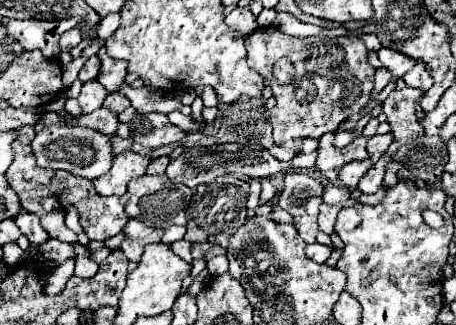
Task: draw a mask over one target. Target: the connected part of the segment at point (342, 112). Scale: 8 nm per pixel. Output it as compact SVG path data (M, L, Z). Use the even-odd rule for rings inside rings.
M262 27L256 29L252 35L246 37L246 51L248 51L248 65L256 69L262 77L264 83L272 85L274 97L276 97L276 107L272 109L272 127L274 127L274 143L282 147L300 147L304 137L314 137L320 139L328 131L336 131L342 121L346 121L350 115L362 111L366 103L370 101L370 91L374 87L374 67L368 63L368 49L364 41L356 35L350 37L290 37L278 29ZM286 57L292 61L296 67L296 75L288 85L280 85L274 75L272 67L274 63Z

